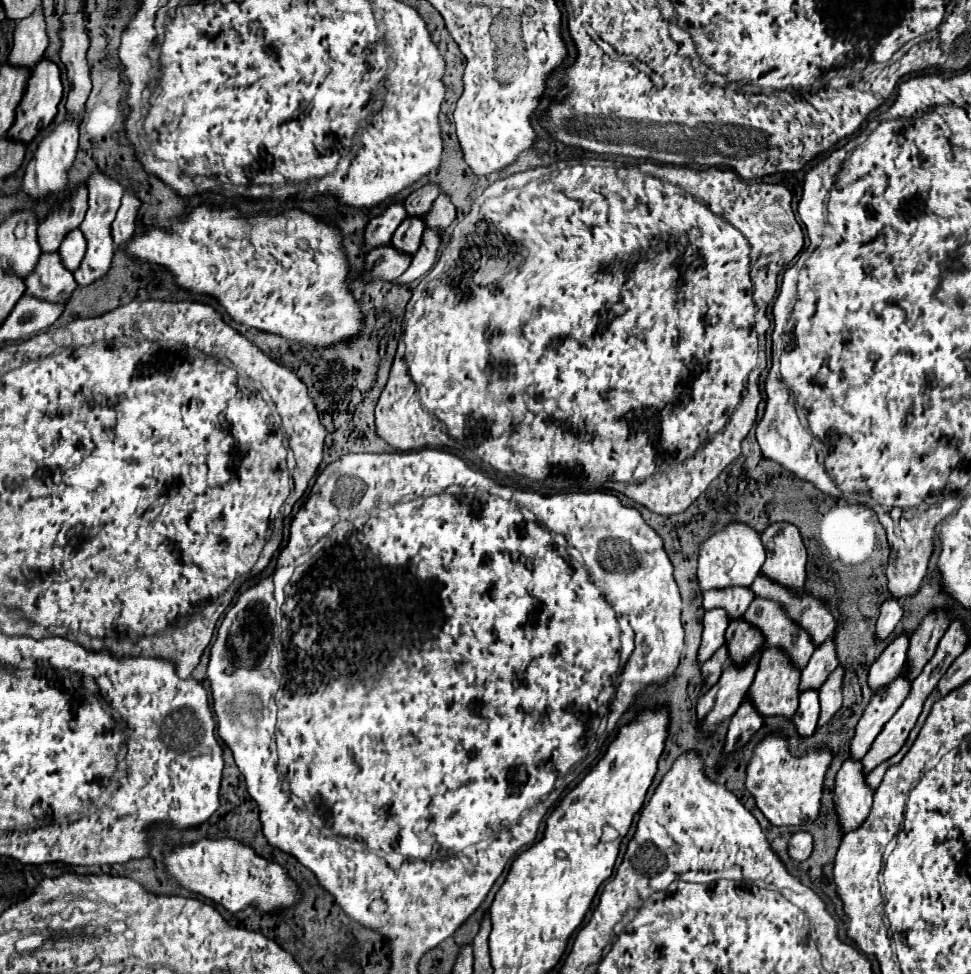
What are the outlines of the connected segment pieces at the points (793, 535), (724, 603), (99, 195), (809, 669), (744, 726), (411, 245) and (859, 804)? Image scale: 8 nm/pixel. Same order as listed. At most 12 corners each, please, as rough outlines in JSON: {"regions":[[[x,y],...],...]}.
{"regions":[[[788,522],[762,532],[762,572],[804,588],[806,548]],[[752,588],[704,592],[706,610],[724,608],[740,618],[752,602]],[[102,172],[88,180],[90,208],[80,230],[88,250],[74,272],[78,286],[110,268],[110,224],[124,192]],[[836,632],[814,650],[800,690],[820,688],[840,666]],[[744,698],[730,718],[726,748],[746,744],[764,724],[754,704]],[[408,216],[394,232],[392,246],[414,254],[426,224]],[[846,758],[834,796],[844,832],[870,814],[862,760]]]}

